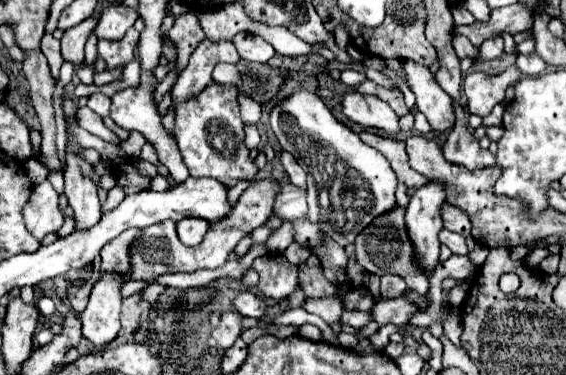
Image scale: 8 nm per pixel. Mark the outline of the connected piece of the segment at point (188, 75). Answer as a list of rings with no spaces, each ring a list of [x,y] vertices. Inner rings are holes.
[[[205,38],[191,54],[187,68],[177,76],[177,82],[171,92],[173,104],[185,102],[187,98],[191,98],[191,94],[199,94],[203,86],[209,86],[211,72],[217,62],[239,62],[237,48],[231,40],[213,42]]]

